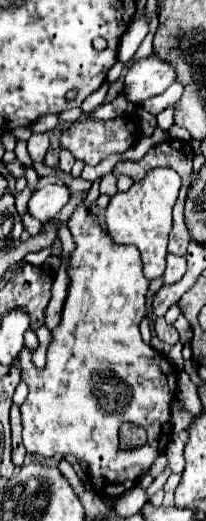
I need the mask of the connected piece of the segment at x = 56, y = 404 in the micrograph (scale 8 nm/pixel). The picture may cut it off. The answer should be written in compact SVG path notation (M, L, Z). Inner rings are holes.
M82 202L66 222L74 238L74 252L68 256L68 296L62 310L60 324L52 330L52 342L48 346L48 360L44 370L36 370L32 364L32 350L24 346L18 354L22 380L28 384L28 398L20 406L22 410L22 440L28 454L42 456L76 456L88 464L88 480L102 498L116 500L124 492L132 490L140 476L150 470L156 458L166 450L170 442L170 404L178 388L178 376L172 374L172 364L148 346L140 332L138 324L146 316L146 292L148 280L142 272L142 258L138 248L120 246L110 240L110 236L100 228L98 216ZM76 348L84 348L82 356L76 356ZM122 422L142 424L148 432L148 442L140 448L122 450L118 442L118 430Z

